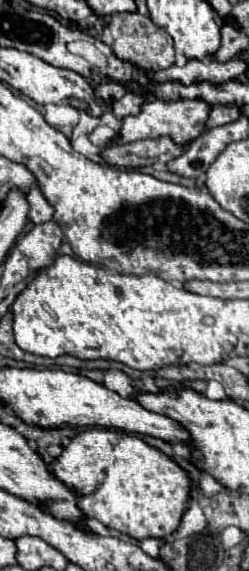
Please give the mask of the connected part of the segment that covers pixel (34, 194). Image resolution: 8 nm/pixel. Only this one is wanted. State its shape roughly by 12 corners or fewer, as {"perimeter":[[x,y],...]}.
{"perimeter":[[38,187],[26,195],[30,203],[28,219],[46,223],[54,209],[46,203]]}

